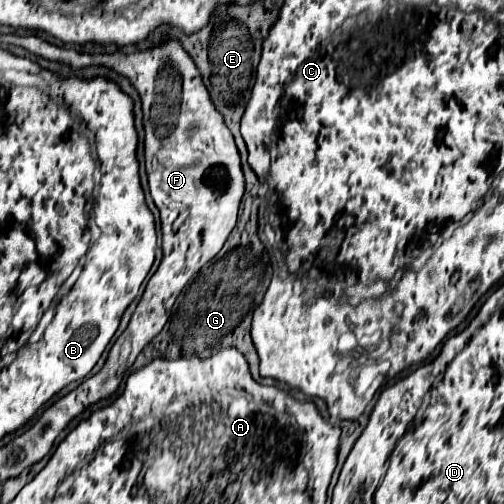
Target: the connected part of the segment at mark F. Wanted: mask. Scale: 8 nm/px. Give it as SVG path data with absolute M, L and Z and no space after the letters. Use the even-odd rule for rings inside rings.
M15 37L13 39L15 45L21 45L23 49L27 49L33 55L45 57L49 61L57 61L57 63L65 63L71 65L73 69L81 69L81 67L109 67L115 73L127 77L133 87L137 89L141 101L143 101L143 127L145 127L145 161L147 161L147 177L149 177L149 193L161 213L161 223L163 223L163 259L159 269L155 271L155 275L149 279L143 297L135 309L135 313L131 315L131 321L123 333L125 337L131 337L131 355L129 361L133 363L135 357L143 351L143 347L163 329L163 325L167 323L169 315L171 315L171 307L175 303L175 297L179 295L179 291L185 287L185 283L211 259L219 253L219 249L223 247L225 239L229 237L229 233L233 231L235 223L237 223L237 213L239 213L239 203L241 197L245 193L245 177L243 177L243 169L241 169L241 157L239 151L235 147L233 135L229 133L229 129L223 123L223 117L219 115L219 111L213 107L209 93L203 85L201 73L195 67L193 59L181 49L181 45L177 41L167 41L165 45L159 45L151 51L143 51L143 53L133 53L133 55L81 55L75 51L65 51L59 49L51 43L45 43L37 37ZM189 207L191 215L189 221L185 221L177 233L171 233L171 223L177 217L177 213L181 209Z

